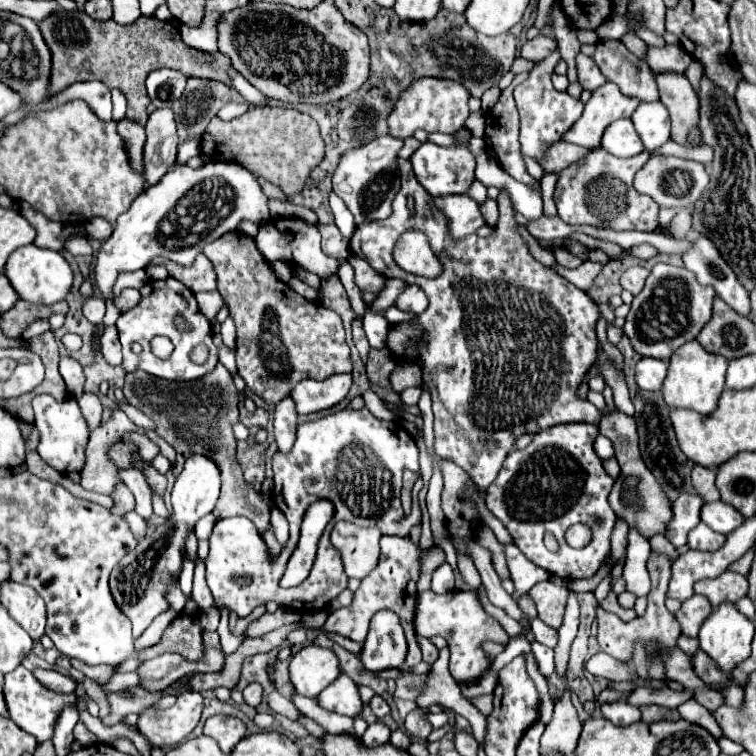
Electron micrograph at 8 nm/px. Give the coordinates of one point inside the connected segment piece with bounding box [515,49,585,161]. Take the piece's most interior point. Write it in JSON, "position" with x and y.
{"position":[546,115]}

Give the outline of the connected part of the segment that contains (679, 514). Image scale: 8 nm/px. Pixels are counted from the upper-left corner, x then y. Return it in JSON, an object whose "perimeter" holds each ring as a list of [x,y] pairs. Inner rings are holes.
{"perimeter":[[[681,493],[673,503],[673,521],[667,525],[665,535],[675,547],[683,547],[687,543],[687,533],[701,521],[699,513],[703,503],[703,497],[693,493]]]}

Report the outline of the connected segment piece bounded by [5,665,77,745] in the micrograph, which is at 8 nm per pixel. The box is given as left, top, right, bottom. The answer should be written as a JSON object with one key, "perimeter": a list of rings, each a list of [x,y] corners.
{"perimeter":[[[19,665],[15,671],[5,675],[5,701],[7,701],[7,709],[11,719],[15,721],[17,727],[21,727],[25,733],[31,733],[37,739],[37,745],[51,741],[53,733],[55,733],[55,725],[57,725],[57,717],[61,715],[61,711],[69,705],[73,705],[77,701],[77,693],[55,693],[45,689],[31,671],[27,671],[23,665]]]}

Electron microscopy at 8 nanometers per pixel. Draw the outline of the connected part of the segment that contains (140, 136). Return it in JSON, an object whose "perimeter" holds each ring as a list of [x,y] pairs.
{"perimeter":[[[119,121],[119,133],[125,137],[125,141],[129,143],[129,155],[131,155],[131,165],[133,169],[143,169],[141,163],[143,163],[143,145],[145,145],[145,129],[133,121]]]}

